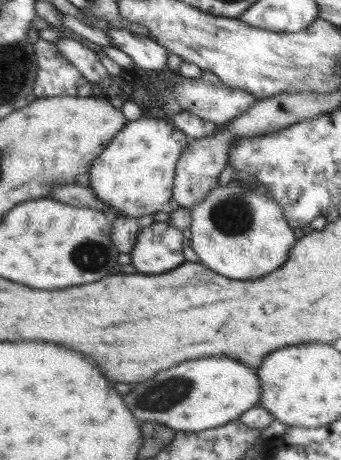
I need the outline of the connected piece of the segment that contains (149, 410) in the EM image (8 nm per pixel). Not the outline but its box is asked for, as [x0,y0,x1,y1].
[122,357,262,432]

